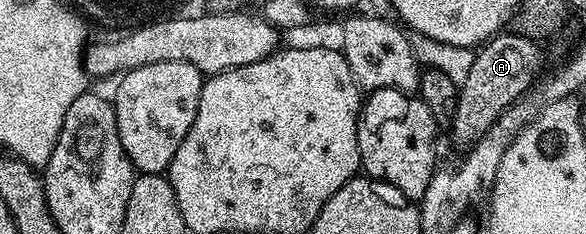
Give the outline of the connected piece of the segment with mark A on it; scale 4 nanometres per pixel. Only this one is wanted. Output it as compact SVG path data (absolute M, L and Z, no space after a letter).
M504 31L475 50L476 58L469 63L464 81L462 77L459 82L458 111L454 111L450 126L452 137L458 144L464 145L463 147L471 146L472 142L478 140L500 118L509 105L516 104L531 90L528 88L532 84L537 84L541 76L540 64L544 61L544 53L540 49L543 48L529 37Z

